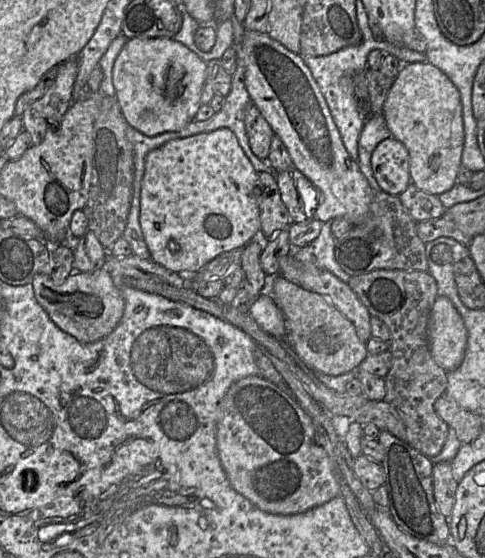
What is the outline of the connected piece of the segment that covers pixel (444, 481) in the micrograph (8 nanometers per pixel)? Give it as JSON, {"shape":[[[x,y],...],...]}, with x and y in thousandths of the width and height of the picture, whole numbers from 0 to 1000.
{"shape":[[[928,828],[893,833],[893,885],[903,912],[920,928],[928,928],[938,901],[942,864],[932,849]]]}

